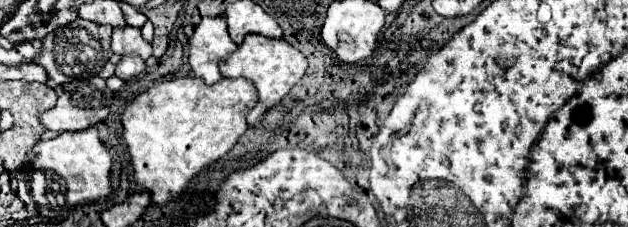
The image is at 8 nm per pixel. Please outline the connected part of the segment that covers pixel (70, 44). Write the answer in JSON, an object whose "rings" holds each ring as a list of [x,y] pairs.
{"rings":[[[76,19],[64,27],[58,27],[48,37],[42,39],[42,51],[34,57],[34,63],[46,69],[52,85],[64,85],[72,79],[90,79],[102,71],[104,63],[113,55],[112,31],[111,25],[98,25],[84,19]]]}

